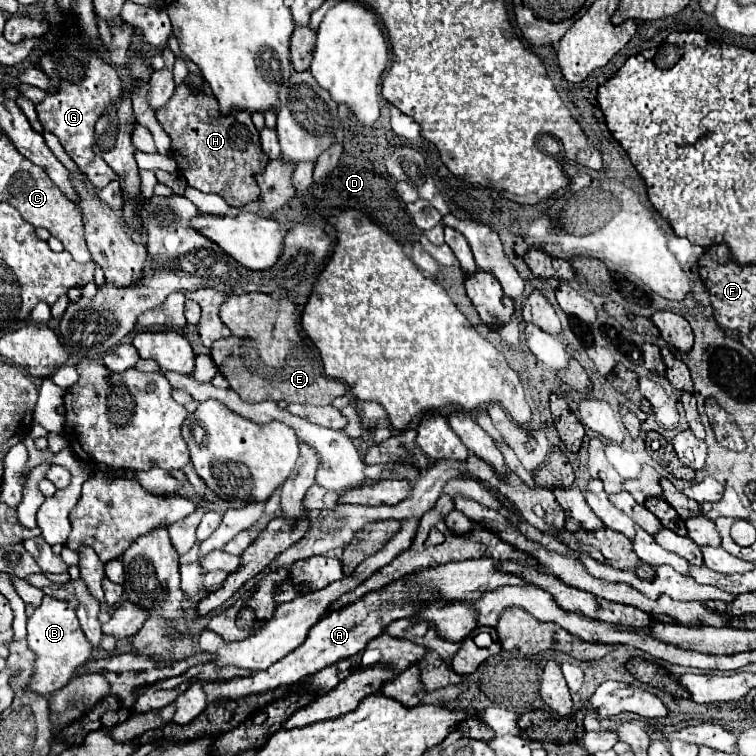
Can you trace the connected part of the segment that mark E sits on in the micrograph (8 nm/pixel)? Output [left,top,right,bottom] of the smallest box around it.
[211,292,347,406]

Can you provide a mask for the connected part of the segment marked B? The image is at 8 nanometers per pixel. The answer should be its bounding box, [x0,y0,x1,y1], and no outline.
[27,596,93,696]

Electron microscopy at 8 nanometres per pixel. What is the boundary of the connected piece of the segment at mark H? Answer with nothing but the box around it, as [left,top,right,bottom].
[157,82,269,208]

